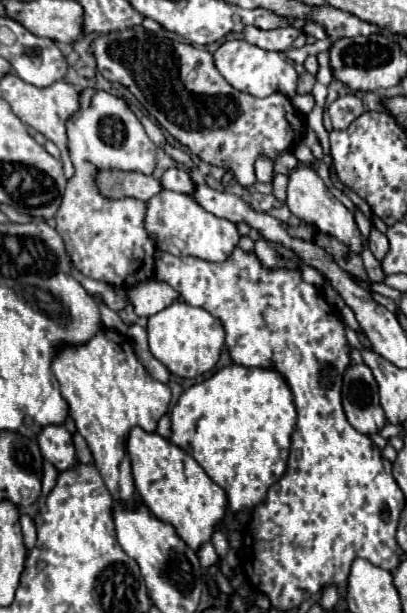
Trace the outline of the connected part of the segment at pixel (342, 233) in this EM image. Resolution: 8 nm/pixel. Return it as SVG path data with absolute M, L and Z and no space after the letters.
M297 165L291 173L289 173L289 185L287 185L287 207L291 209L291 213L299 219L303 219L309 225L315 225L317 229L321 229L323 233L335 237L337 241L349 245L355 253L361 253L363 243L361 243L361 235L359 229L355 225L355 219L351 215L351 211L329 191L329 187L323 183L323 179L309 167L309 165Z

